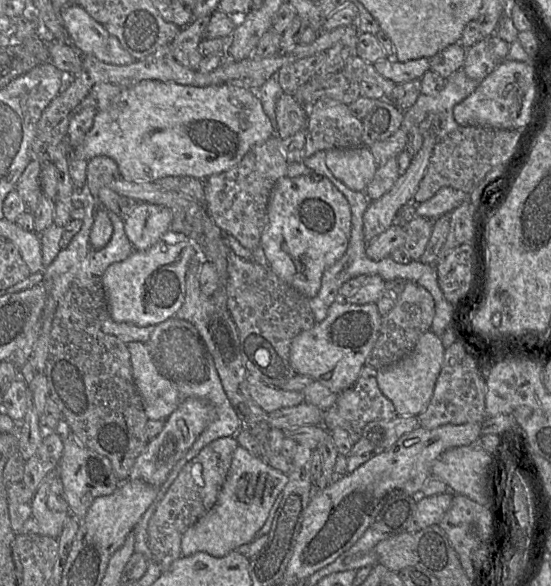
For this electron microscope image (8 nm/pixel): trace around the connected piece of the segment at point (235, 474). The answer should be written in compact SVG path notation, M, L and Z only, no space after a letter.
M238 445L215 505L183 534L182 556L206 552L214 557L224 557L239 546L251 543L265 524L276 498L287 482L288 475Z

